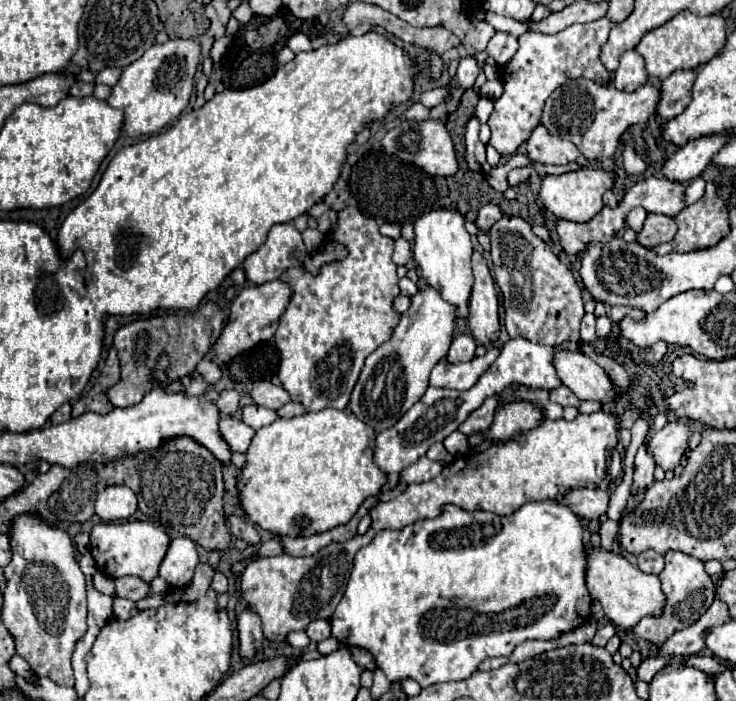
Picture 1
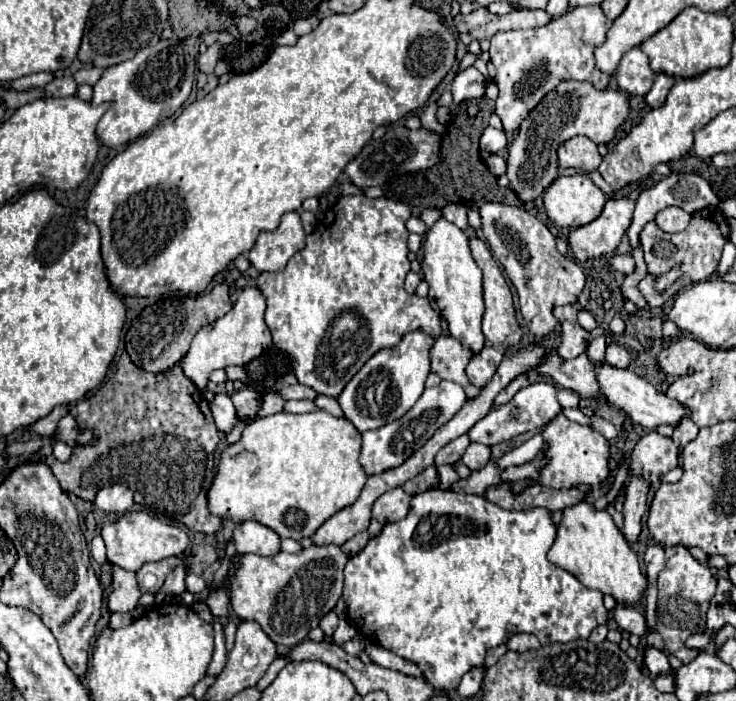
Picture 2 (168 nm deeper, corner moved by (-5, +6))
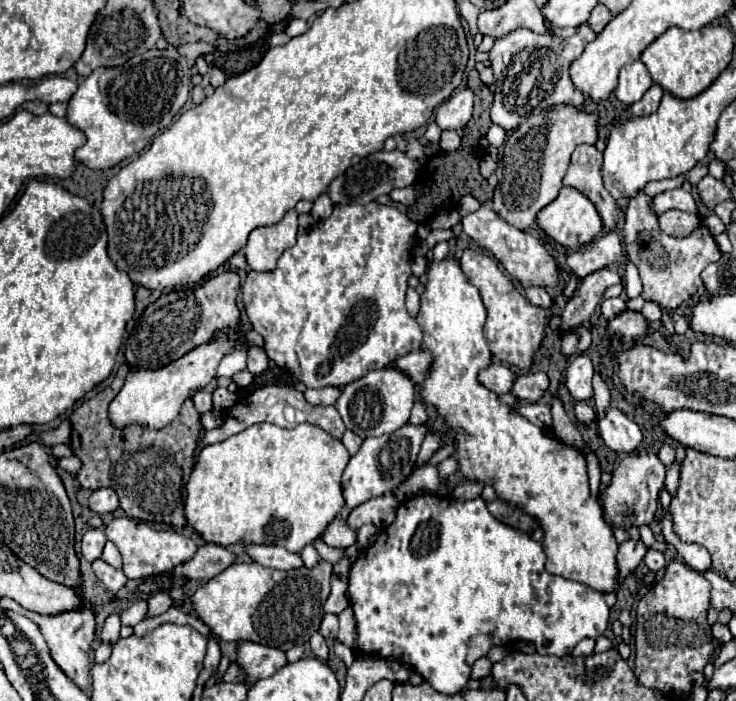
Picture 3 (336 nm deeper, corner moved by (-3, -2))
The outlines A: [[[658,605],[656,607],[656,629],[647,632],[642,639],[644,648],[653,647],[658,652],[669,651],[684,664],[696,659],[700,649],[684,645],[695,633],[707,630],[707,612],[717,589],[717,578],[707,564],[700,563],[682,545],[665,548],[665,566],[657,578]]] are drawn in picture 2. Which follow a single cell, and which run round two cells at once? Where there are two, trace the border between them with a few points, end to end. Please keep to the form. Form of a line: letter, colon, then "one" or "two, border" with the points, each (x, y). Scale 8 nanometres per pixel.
A: one

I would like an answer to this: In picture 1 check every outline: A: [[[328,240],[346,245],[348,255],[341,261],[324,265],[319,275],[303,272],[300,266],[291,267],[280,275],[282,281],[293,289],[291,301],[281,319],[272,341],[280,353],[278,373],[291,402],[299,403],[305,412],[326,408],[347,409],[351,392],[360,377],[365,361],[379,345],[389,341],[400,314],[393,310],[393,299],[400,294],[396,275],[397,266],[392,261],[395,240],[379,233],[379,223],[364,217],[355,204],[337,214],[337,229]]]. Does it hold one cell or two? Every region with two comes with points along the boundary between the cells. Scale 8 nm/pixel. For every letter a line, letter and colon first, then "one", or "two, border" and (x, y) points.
A: one

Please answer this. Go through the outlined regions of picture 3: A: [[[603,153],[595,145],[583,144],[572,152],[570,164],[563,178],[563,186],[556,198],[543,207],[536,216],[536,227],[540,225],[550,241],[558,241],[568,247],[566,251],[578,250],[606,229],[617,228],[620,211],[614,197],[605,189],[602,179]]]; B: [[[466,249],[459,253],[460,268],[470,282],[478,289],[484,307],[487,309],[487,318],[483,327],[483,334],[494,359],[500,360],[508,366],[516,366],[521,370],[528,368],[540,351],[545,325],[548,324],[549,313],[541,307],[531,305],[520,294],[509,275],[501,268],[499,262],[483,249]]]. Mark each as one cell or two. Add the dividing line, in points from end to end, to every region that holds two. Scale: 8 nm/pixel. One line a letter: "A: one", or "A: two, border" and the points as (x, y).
A: two, border (563, 186), (569, 185), (577, 188), (594, 205), (601, 218), (604, 230)
B: one

